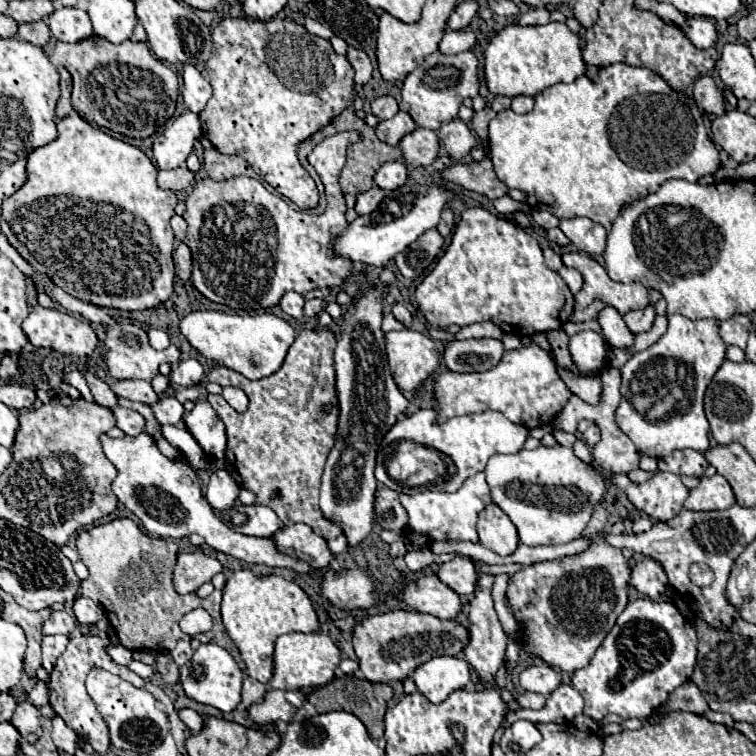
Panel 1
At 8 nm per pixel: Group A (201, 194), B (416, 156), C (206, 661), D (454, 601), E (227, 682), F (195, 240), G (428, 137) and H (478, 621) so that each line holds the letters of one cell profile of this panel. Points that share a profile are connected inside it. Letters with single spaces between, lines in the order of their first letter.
A F
B G
C E
D
H

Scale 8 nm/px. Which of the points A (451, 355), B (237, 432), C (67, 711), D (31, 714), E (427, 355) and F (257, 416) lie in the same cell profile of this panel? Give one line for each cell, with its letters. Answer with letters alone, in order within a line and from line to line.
A
B F
C
D
E

